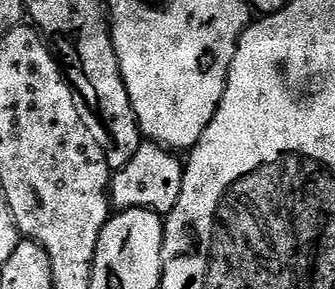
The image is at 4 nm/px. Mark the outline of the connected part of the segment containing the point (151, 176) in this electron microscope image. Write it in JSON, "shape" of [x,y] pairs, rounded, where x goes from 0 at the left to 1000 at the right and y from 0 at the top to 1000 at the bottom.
{"shape":[[[460,491],[418,495],[409,533],[385,547],[370,581],[334,606],[325,689],[343,734],[376,734],[385,720],[430,720],[448,734],[496,740],[528,713],[528,685],[540,685],[546,640],[543,550],[531,554],[519,522],[501,519]]]}

